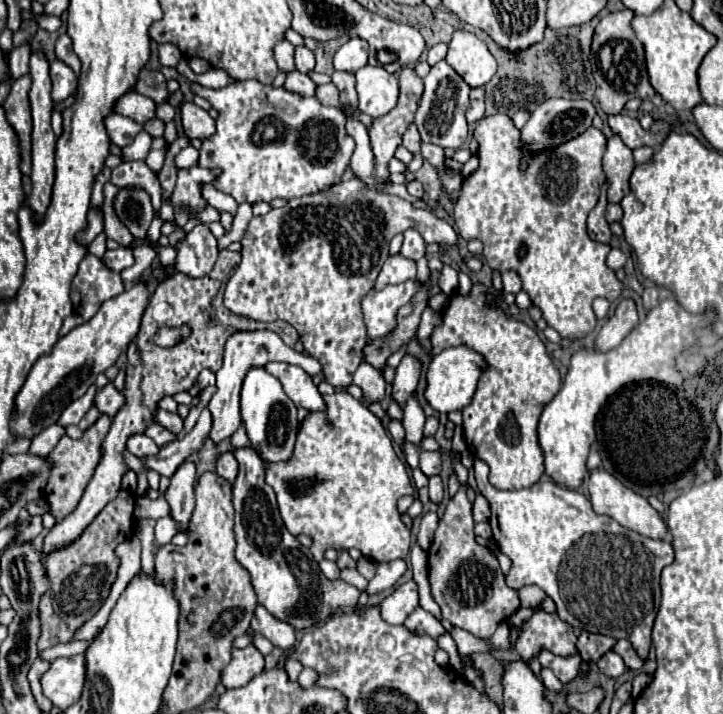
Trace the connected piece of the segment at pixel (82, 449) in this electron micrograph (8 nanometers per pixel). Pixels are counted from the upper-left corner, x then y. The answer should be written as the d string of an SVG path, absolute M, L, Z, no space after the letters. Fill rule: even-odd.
M102 414L82 434L82 438L73 440L70 436L62 436L60 442L56 444L56 448L48 454L50 462L54 464L54 472L50 472L50 480L48 480L48 486L44 490L44 498L50 504L50 514L56 520L66 518L78 506L78 502L84 494L84 488L88 486L88 482L94 474L94 468L98 466L98 460L102 458L102 440L106 438L108 430L110 430L110 418L106 414Z

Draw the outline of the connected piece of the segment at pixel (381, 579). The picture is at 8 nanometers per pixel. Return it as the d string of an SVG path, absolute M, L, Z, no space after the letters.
M392 560L392 562L382 562L378 564L378 572L376 576L368 582L366 592L374 594L380 590L386 590L390 586L396 584L396 580L406 572L406 562L404 560Z

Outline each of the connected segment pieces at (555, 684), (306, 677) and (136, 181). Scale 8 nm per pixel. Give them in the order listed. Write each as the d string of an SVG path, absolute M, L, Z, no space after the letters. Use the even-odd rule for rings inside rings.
M542 668L541 680L544 686L552 692L560 692L563 688L562 682L560 682L549 668Z
M304 668L304 670L300 672L300 676L298 676L298 682L300 682L304 688L314 686L316 680L318 680L318 672L312 670L312 668Z
M144 160L136 162L124 162L112 168L112 178L110 182L118 188L122 186L142 186L154 200L160 198L160 182L156 180L154 172L146 166Z

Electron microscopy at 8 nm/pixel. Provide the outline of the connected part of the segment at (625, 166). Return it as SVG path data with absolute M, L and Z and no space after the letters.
M608 138L608 148L604 154L604 172L610 182L608 188L608 200L620 202L630 192L630 174L634 170L636 162L632 158L632 150L618 138Z

